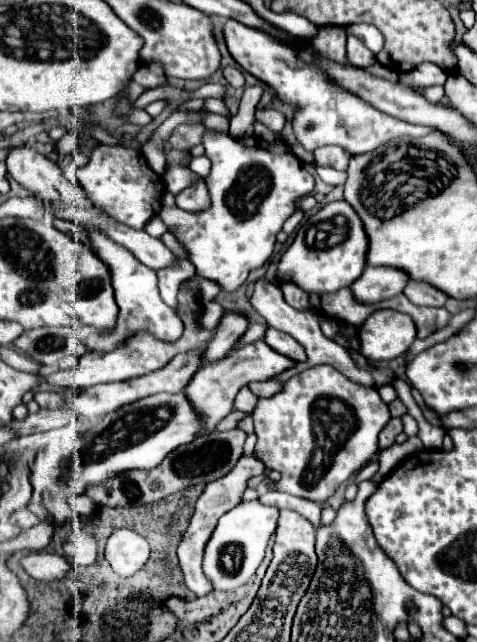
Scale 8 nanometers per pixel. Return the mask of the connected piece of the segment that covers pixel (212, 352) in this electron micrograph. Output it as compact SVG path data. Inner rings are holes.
M238 311L226 313L220 325L216 327L212 339L208 341L206 359L220 359L220 355L224 355L230 347L234 347L234 343L246 333L248 325L250 321L244 313L238 313Z

